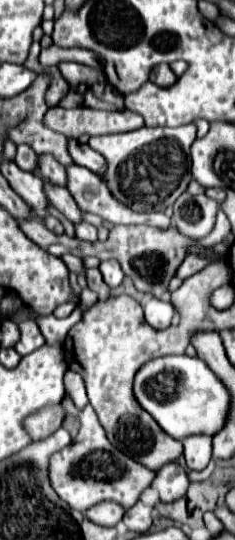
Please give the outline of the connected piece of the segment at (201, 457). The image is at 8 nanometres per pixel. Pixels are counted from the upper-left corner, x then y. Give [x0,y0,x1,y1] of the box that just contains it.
[183,435,211,469]

